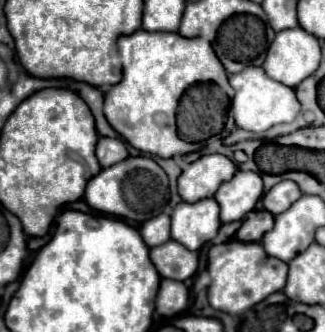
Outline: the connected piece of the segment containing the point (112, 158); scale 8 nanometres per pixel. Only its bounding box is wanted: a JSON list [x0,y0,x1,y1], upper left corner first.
[96,137,128,167]

